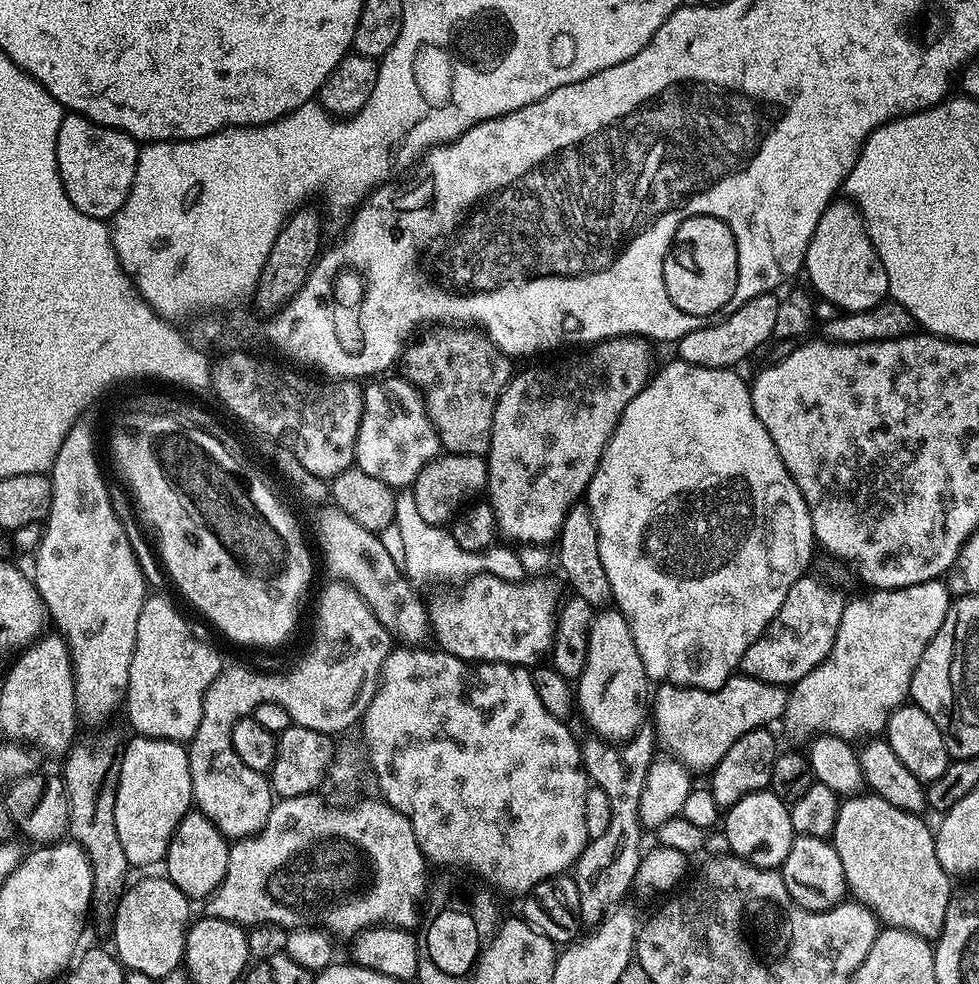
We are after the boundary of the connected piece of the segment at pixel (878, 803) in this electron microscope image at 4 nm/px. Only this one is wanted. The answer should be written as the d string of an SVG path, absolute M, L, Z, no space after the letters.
M857 794L841 803L830 842L838 850L838 858L842 858L842 874L846 874L848 892L856 895L853 896L855 903L865 904L881 925L901 928L935 942L942 934L946 906L954 888L948 872L942 870L942 862L938 862L933 829L928 829L920 819L917 813L898 810L898 806L890 806L890 802L878 795Z

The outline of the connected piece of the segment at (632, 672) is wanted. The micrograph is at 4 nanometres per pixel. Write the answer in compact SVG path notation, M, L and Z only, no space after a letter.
M608 606L592 617L588 631L587 666L575 685L579 715L604 742L627 742L645 727L650 712L650 681L638 658L638 646L630 634L626 618Z

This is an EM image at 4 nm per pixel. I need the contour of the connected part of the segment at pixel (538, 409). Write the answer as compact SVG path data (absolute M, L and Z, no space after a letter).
M612 336L608 340L602 340L591 345L591 347L585 351L588 352L585 354L585 356L576 356L573 358L573 360L562 361L561 364L536 364L533 366L533 368L522 369L521 372L519 369L519 371L513 375L512 379L508 381L508 385L506 385L506 387L502 390L502 394L496 403L494 418L492 419L492 430L490 432L490 446L488 447L486 453L486 461L488 466L488 483L486 487L486 495L488 494L488 496L486 496L486 500L487 503L492 505L492 509L494 510L494 518L496 519L496 531L501 537L505 536L506 539L513 540L513 542L508 542L511 542L516 546L548 546L557 539L560 531L563 528L563 523L566 522L567 515L570 514L573 507L581 503L582 497L585 495L585 493L587 493L590 482L594 478L594 470L598 470L598 462L602 458L602 454L606 450L606 446L610 442L610 438L614 434L614 430L618 426L618 422L622 418L622 410L626 410L626 406L630 406L630 402L635 396L637 396L638 393L640 393L642 389L644 389L644 387L646 387L646 385L648 385L649 379L653 375L654 367L652 368L652 348L653 345L642 336Z

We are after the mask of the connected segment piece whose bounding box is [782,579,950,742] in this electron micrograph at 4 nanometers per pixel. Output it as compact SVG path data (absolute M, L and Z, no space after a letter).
M939 579L905 588L881 588L867 594L869 596L849 599L845 603L842 622L838 622L838 634L830 654L821 664L814 666L810 674L791 685L782 725L796 740L807 741L817 734L840 736L849 742L856 742L859 736L879 737L887 729L892 711L909 699L914 670L948 613L948 585Z

